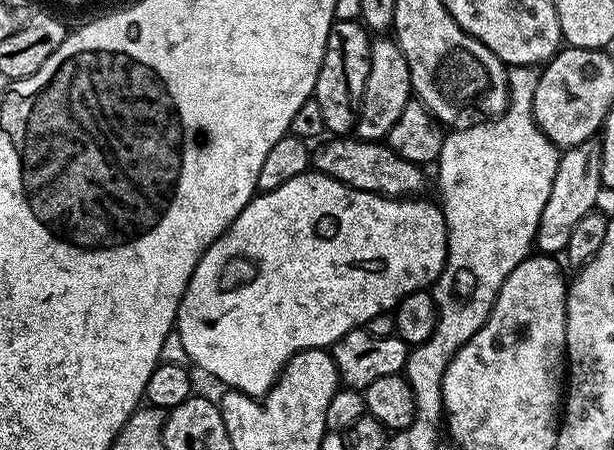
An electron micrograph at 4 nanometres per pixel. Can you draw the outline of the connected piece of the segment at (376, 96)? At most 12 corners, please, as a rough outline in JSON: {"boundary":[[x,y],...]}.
{"boundary":[[373,38],[354,135],[387,140],[413,102],[395,38]]}

